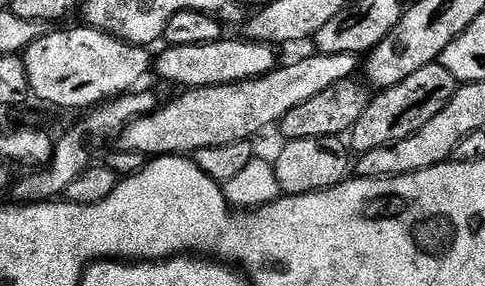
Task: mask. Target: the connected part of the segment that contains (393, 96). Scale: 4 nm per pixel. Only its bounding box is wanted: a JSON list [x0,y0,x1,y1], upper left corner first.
[347,61,458,156]

